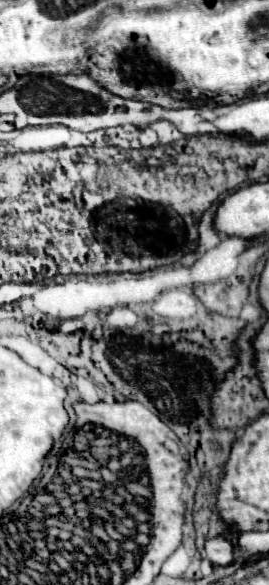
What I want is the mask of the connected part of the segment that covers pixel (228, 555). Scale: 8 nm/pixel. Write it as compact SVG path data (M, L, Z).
M219 534L219 536L207 540L205 556L211 560L211 564L225 566L225 564L233 562L233 548L235 548L235 544L229 538L225 538L223 534Z

